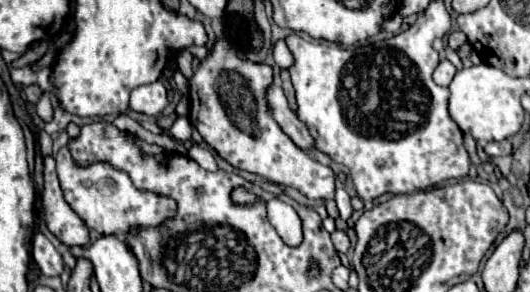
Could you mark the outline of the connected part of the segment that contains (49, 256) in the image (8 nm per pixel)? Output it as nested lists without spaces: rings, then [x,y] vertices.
[[[37,232],[33,238],[33,260],[45,276],[61,276],[63,272],[61,254],[41,232]]]

